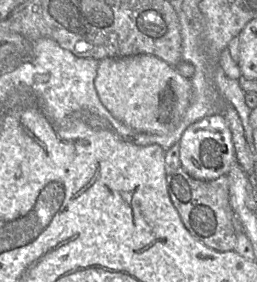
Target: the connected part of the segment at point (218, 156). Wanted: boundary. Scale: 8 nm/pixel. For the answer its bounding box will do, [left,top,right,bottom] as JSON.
[179,115,236,180]

